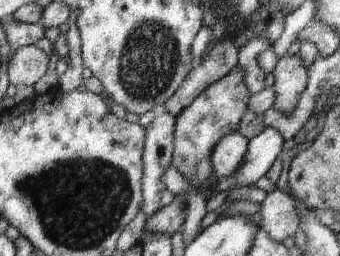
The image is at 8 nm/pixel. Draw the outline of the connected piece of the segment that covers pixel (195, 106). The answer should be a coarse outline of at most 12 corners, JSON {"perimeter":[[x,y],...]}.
{"perimeter":[[236,65],[175,118],[172,167],[210,189],[251,92]]}

